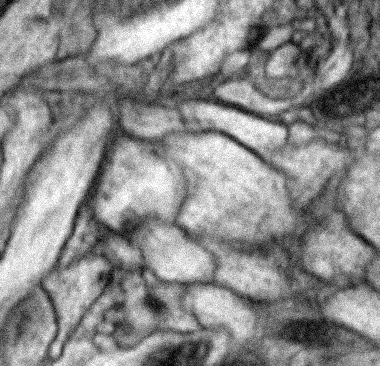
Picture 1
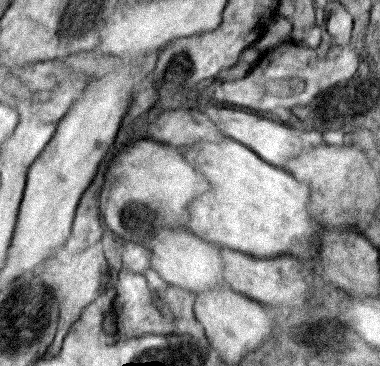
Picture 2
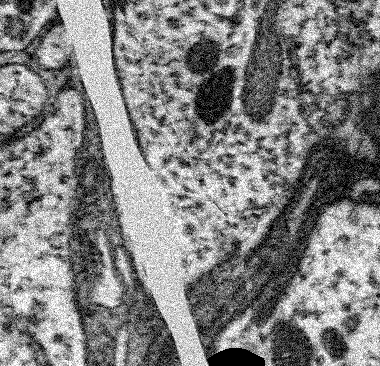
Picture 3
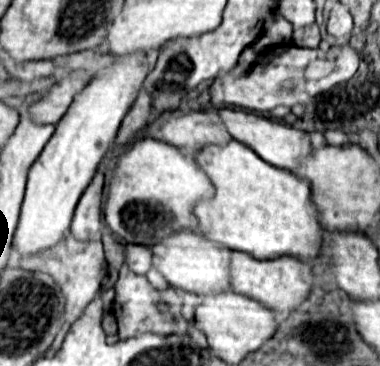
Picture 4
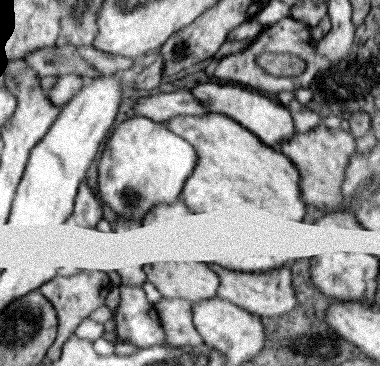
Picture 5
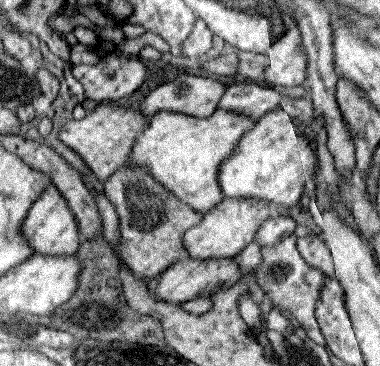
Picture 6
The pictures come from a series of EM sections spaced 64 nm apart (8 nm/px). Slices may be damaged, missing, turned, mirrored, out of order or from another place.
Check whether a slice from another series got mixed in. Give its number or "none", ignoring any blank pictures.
3

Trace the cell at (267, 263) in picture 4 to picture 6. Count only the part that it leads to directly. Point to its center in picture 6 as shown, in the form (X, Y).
(151, 224)

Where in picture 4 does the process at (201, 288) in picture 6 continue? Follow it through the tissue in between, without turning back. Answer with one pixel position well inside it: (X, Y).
(235, 326)

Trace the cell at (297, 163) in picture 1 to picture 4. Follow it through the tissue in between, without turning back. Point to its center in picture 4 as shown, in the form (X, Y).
(346, 183)

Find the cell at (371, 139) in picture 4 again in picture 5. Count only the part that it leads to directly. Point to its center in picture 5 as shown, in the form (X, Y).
(360, 123)

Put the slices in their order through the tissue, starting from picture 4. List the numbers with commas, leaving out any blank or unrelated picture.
4, 2, 5, 1, 6

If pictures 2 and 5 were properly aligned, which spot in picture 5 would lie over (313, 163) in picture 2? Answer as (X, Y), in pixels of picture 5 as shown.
(313, 148)

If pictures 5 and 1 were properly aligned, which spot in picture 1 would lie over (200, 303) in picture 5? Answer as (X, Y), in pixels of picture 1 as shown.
(200, 288)

